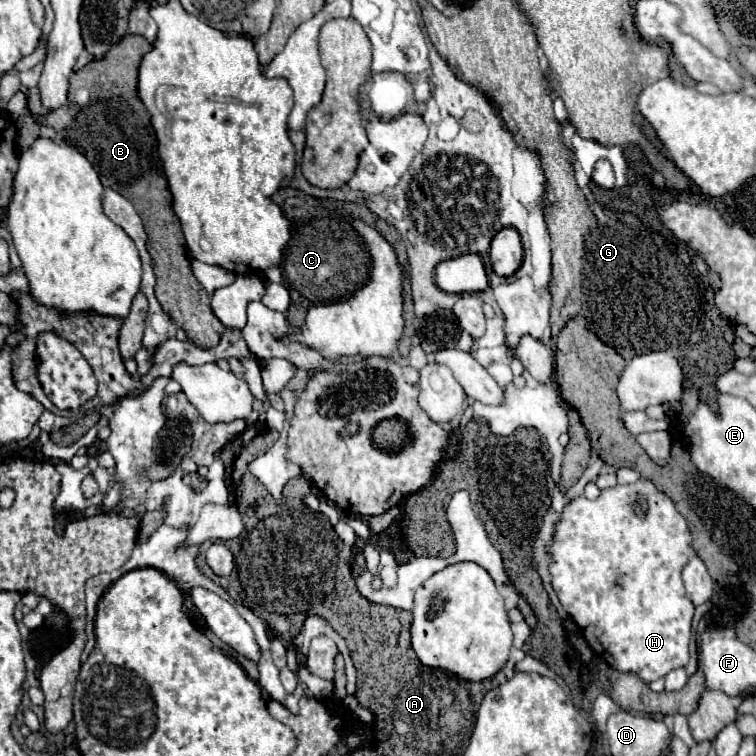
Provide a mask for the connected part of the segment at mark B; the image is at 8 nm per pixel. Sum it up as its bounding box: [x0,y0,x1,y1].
[40,33,224,349]

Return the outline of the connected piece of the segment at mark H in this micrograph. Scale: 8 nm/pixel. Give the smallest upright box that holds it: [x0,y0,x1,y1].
[546,479,694,683]

